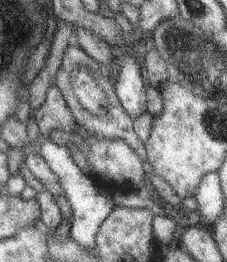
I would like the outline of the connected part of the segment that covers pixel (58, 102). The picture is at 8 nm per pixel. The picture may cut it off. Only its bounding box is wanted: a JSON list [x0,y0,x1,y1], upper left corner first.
[34,85,81,138]

